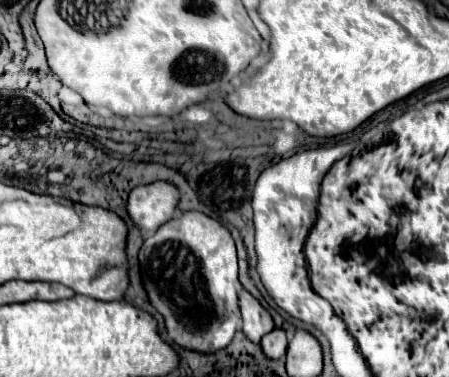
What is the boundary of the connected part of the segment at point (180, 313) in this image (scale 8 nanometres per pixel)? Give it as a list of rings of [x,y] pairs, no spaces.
[[[183,212],[179,218],[165,222],[155,234],[145,238],[139,250],[139,268],[149,304],[163,316],[167,336],[185,350],[215,354],[227,348],[239,330],[239,280],[235,242],[225,226],[203,212]]]

